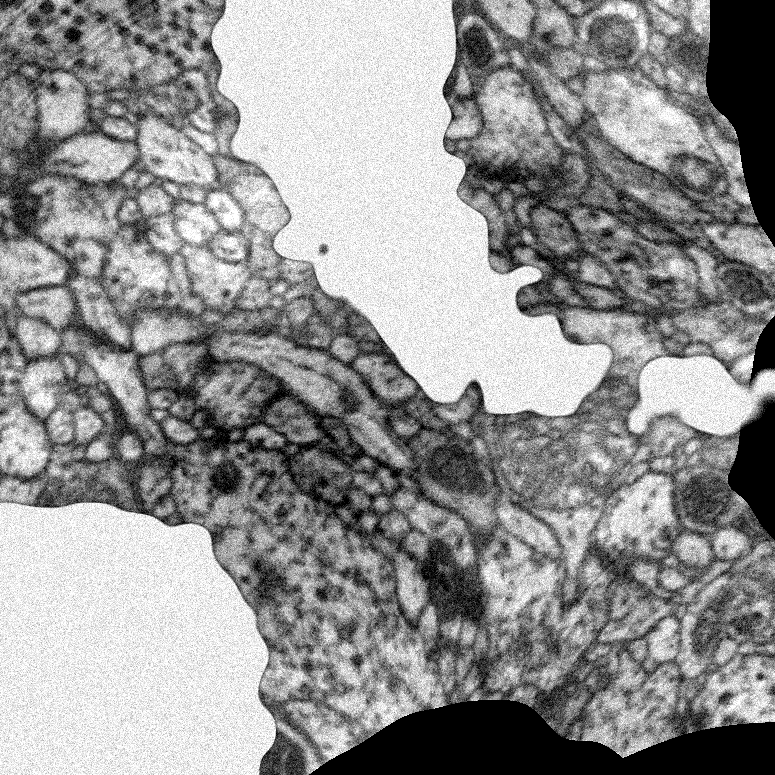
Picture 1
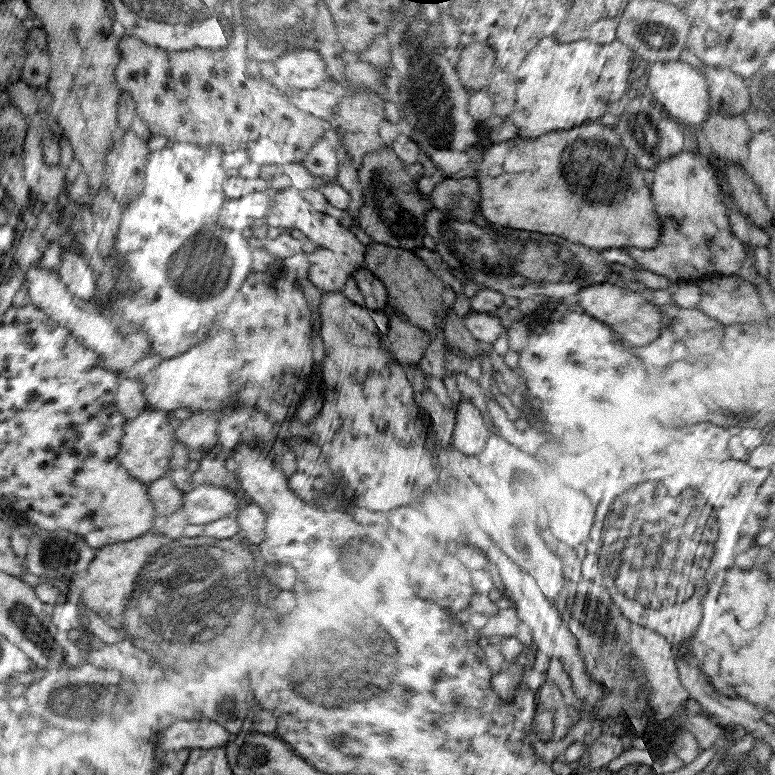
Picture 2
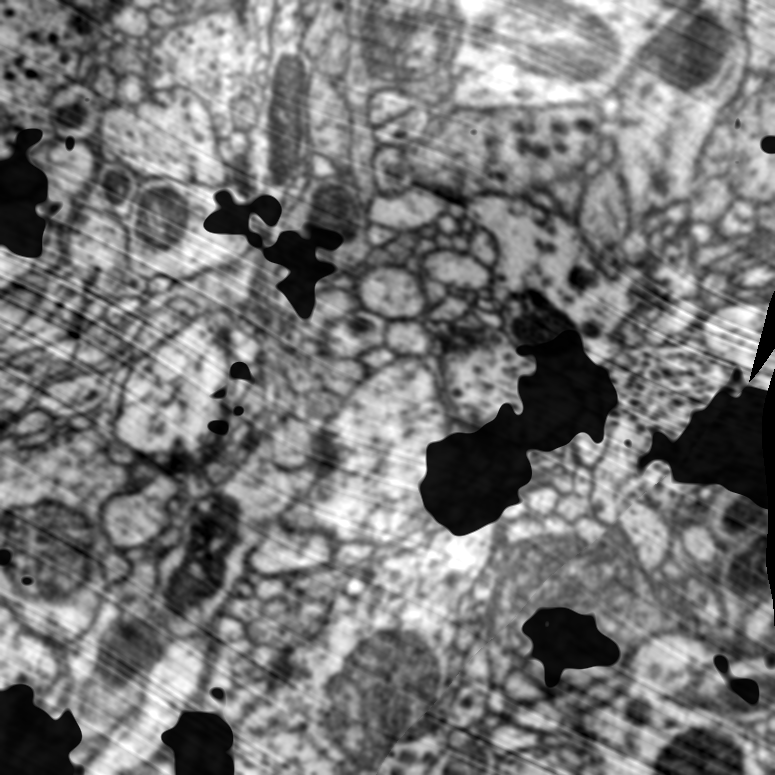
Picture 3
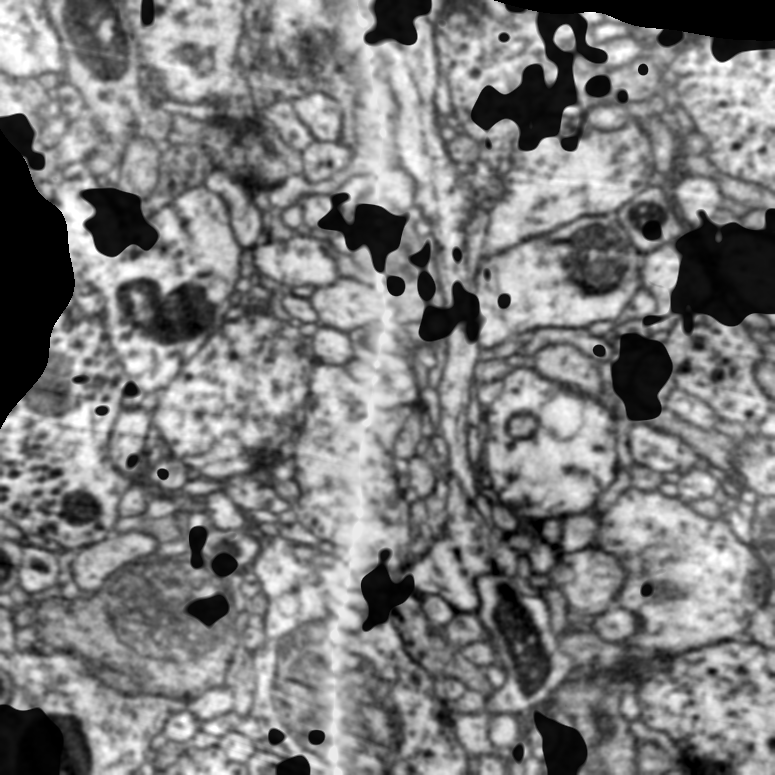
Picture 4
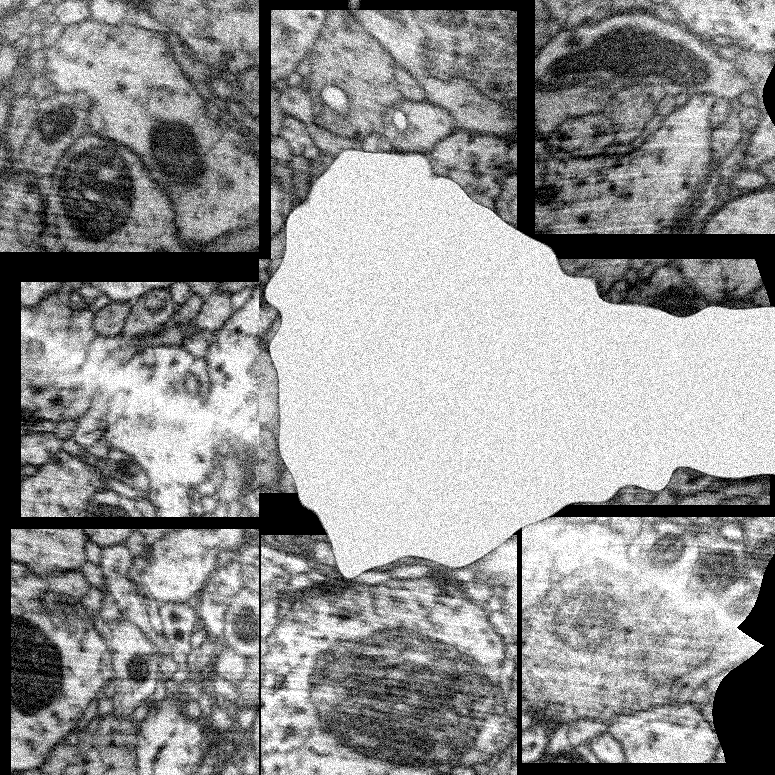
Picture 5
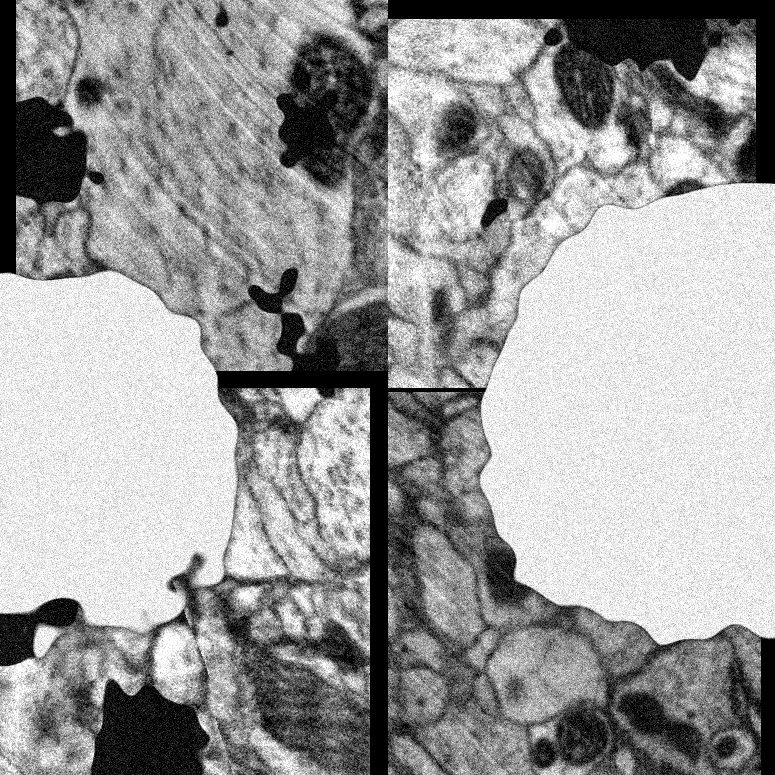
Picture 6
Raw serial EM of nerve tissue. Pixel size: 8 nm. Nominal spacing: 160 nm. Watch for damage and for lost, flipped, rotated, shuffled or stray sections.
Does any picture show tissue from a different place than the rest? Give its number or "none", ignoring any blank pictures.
6

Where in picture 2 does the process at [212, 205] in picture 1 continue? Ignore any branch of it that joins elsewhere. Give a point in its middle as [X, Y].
[374, 293]

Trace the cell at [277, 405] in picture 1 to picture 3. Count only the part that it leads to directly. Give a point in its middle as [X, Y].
[284, 551]

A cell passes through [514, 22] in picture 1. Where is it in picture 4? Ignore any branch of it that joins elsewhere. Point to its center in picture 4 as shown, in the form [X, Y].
[700, 202]

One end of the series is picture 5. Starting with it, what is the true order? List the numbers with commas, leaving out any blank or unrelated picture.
5, 4, 3, 2, 1

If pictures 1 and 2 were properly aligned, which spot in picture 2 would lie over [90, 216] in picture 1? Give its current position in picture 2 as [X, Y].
[212, 281]

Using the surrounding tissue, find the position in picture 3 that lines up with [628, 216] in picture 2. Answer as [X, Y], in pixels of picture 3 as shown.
[155, 251]

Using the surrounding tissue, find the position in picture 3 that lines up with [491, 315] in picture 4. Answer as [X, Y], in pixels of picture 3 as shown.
[236, 264]

